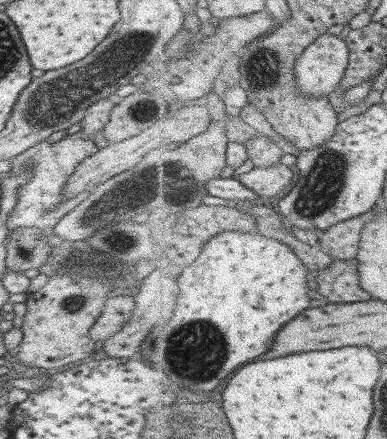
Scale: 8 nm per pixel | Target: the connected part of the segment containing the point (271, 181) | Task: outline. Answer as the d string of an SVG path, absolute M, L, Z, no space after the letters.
M278 162L268 167L253 167L236 178L256 192L260 199L268 200L288 188L288 184L294 180L294 170L290 165Z

